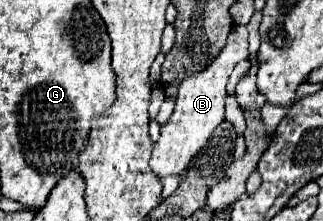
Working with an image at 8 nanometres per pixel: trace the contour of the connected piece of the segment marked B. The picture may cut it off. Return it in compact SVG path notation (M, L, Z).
M234 25L228 35L228 43L222 53L198 75L186 77L180 85L176 97L176 109L168 123L160 129L160 139L154 143L150 169L152 173L162 179L168 175L182 175L192 161L192 157L208 143L208 137L224 119L224 99L226 99L226 83L232 69L248 59L248 31L244 25Z

